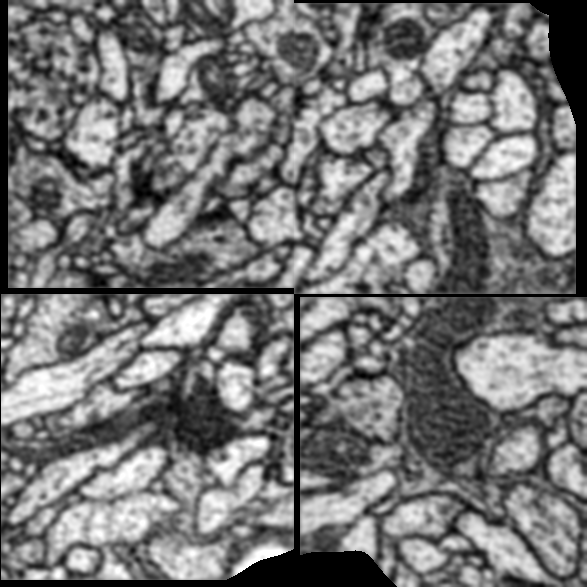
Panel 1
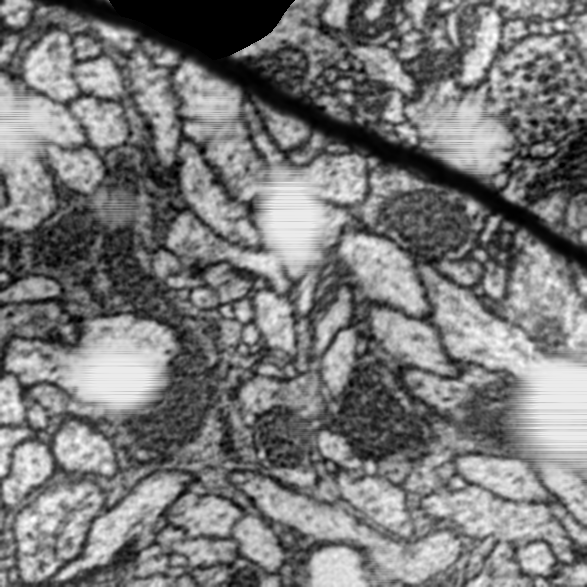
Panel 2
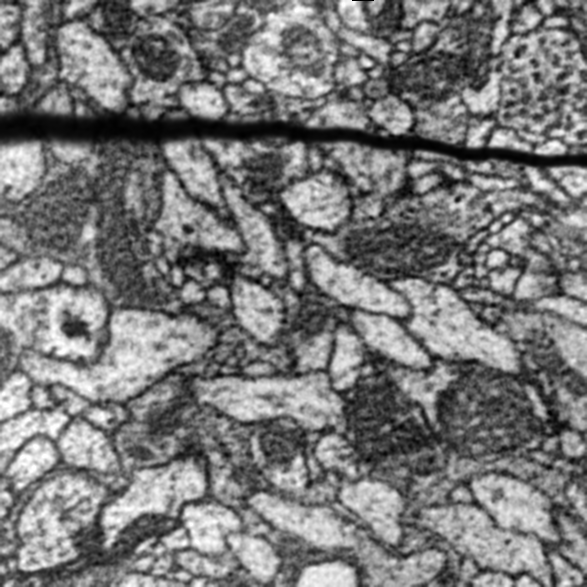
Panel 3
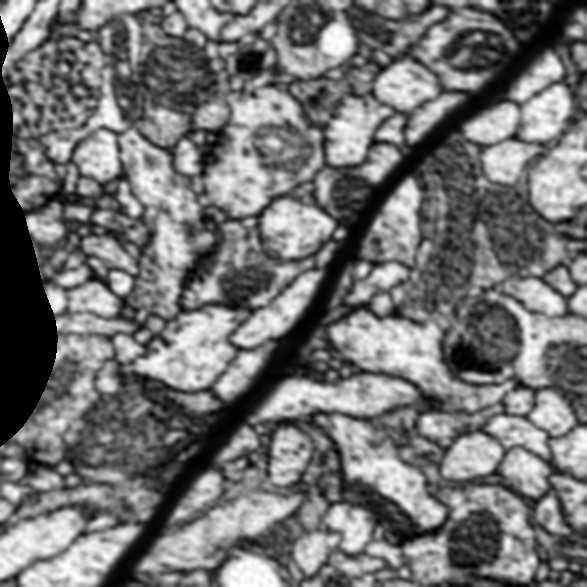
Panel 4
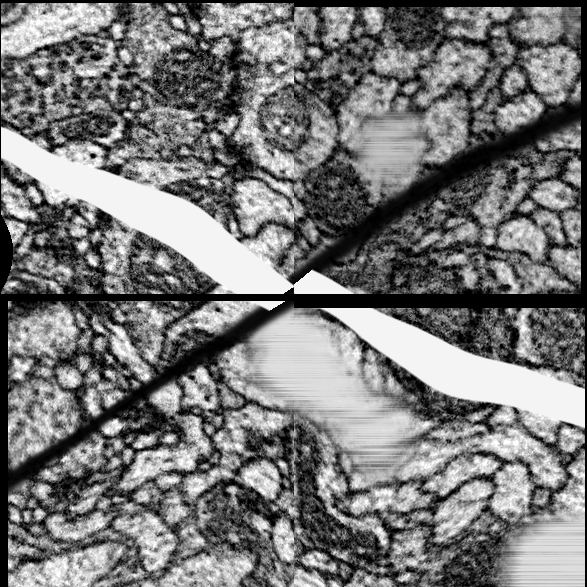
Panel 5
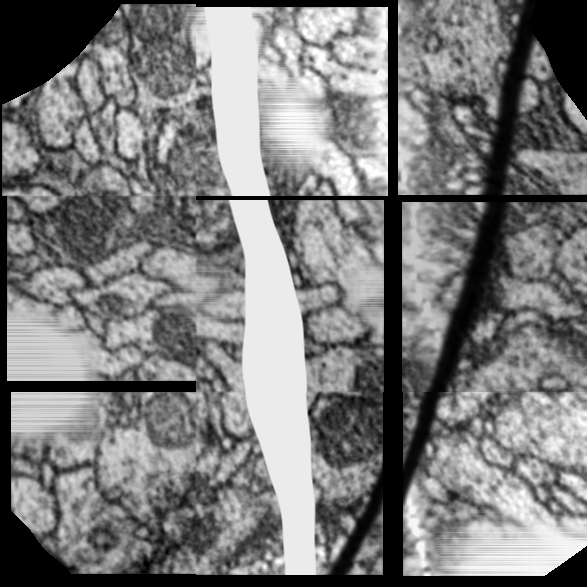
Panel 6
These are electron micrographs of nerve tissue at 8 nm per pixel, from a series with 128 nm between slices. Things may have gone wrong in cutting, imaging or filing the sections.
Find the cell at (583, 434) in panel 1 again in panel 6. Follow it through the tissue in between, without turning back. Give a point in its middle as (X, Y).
(200, 42)

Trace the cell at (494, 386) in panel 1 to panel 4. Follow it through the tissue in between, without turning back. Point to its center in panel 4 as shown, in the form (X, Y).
(398, 348)

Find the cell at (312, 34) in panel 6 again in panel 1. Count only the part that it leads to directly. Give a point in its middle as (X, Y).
(565, 468)

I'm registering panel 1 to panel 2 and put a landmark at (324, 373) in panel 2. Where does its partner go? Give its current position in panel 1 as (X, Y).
(253, 383)

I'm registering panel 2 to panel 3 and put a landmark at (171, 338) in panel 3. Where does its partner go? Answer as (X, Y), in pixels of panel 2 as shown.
(181, 343)

